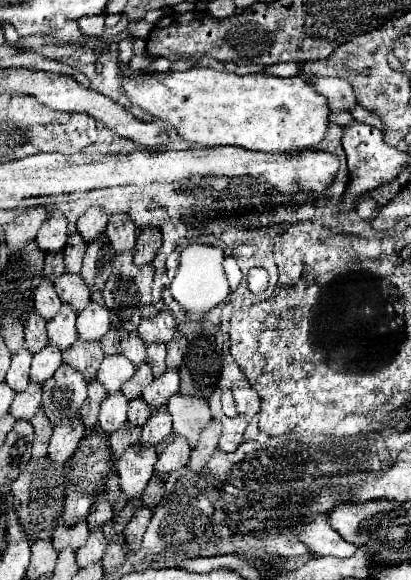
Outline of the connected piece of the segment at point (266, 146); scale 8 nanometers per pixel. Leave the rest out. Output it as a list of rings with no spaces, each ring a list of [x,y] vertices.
[[[129,66],[121,68],[121,80],[131,102],[159,120],[165,120],[177,128],[177,132],[195,144],[201,146],[241,146],[257,152],[303,152],[313,150],[329,130],[329,104],[323,94],[311,86],[303,76],[279,78],[269,74],[247,74],[237,76],[229,72],[215,72],[211,68],[191,68],[185,72],[161,74],[143,74],[133,72]]]

